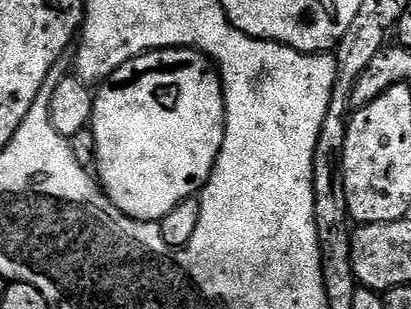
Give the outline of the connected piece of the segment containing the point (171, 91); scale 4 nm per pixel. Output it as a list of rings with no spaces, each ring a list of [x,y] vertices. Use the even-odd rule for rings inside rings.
[[[167,47],[164,51],[147,51],[144,55],[138,55],[132,61],[120,65],[116,73],[112,73],[108,81],[101,84],[102,88],[97,88],[94,96],[94,117],[92,120],[92,130],[98,158],[96,160],[96,178],[107,197],[120,209],[129,219],[139,219],[146,224],[153,224],[185,199],[195,198],[210,180],[210,174],[214,168],[216,157],[222,148],[224,133],[226,132],[226,98],[222,92],[222,77],[218,73],[217,67],[206,58],[200,51],[192,51],[188,47]]]

